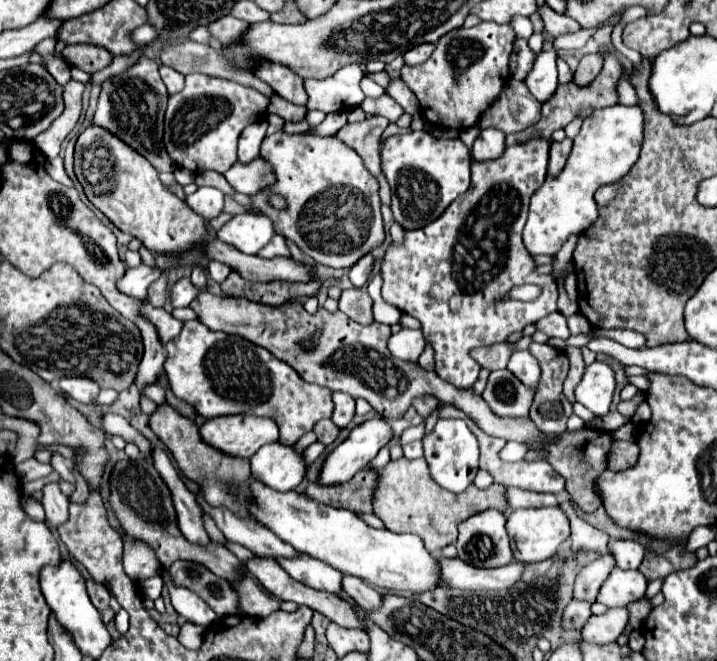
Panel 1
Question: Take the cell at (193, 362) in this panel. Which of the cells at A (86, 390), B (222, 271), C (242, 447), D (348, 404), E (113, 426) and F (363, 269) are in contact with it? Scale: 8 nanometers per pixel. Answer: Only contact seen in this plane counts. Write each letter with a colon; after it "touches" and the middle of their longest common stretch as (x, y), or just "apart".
A: apart
B: apart
C: touches (251, 414)
D: touches (333, 405)
E: apart
F: apart

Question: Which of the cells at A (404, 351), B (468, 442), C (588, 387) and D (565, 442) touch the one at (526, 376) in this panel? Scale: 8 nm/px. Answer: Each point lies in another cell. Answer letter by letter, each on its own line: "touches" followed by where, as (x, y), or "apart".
A: apart
B: apart
C: apart
D: apart

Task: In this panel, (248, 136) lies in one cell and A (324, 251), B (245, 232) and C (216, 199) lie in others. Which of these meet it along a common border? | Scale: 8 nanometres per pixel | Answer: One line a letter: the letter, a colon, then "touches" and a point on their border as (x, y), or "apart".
A: touches (260, 145)
B: apart
C: apart

